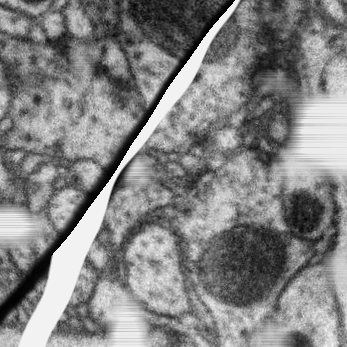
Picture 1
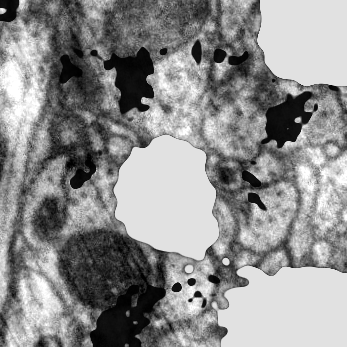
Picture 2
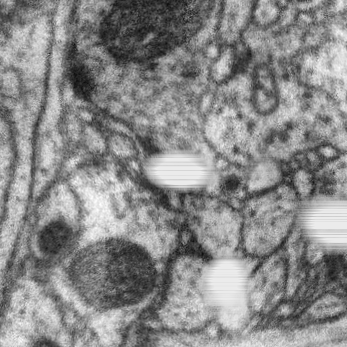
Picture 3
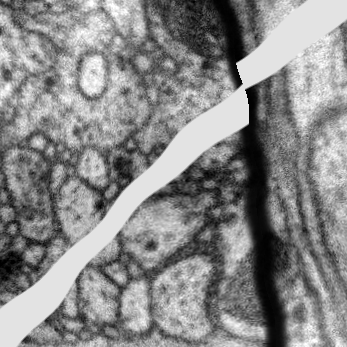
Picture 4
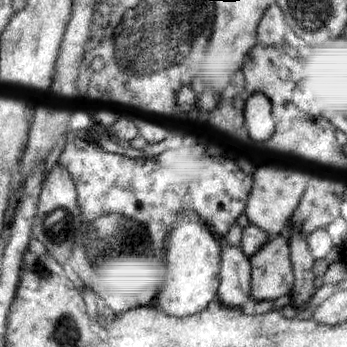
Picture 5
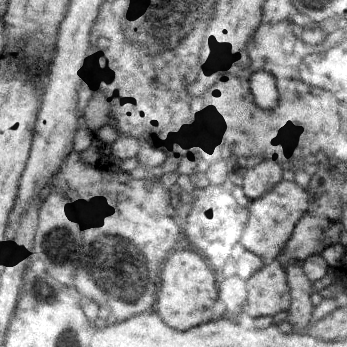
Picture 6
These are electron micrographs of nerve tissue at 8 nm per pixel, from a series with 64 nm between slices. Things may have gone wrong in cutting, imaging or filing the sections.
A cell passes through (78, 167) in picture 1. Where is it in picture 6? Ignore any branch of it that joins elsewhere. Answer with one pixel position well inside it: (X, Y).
(259, 181)

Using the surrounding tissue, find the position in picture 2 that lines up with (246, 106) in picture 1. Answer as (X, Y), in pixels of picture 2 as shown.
(97, 112)

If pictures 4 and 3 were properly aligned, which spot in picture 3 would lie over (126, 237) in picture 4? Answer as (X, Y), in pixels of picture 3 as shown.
(238, 234)

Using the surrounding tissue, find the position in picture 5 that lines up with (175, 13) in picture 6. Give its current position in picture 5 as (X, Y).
(173, 27)

